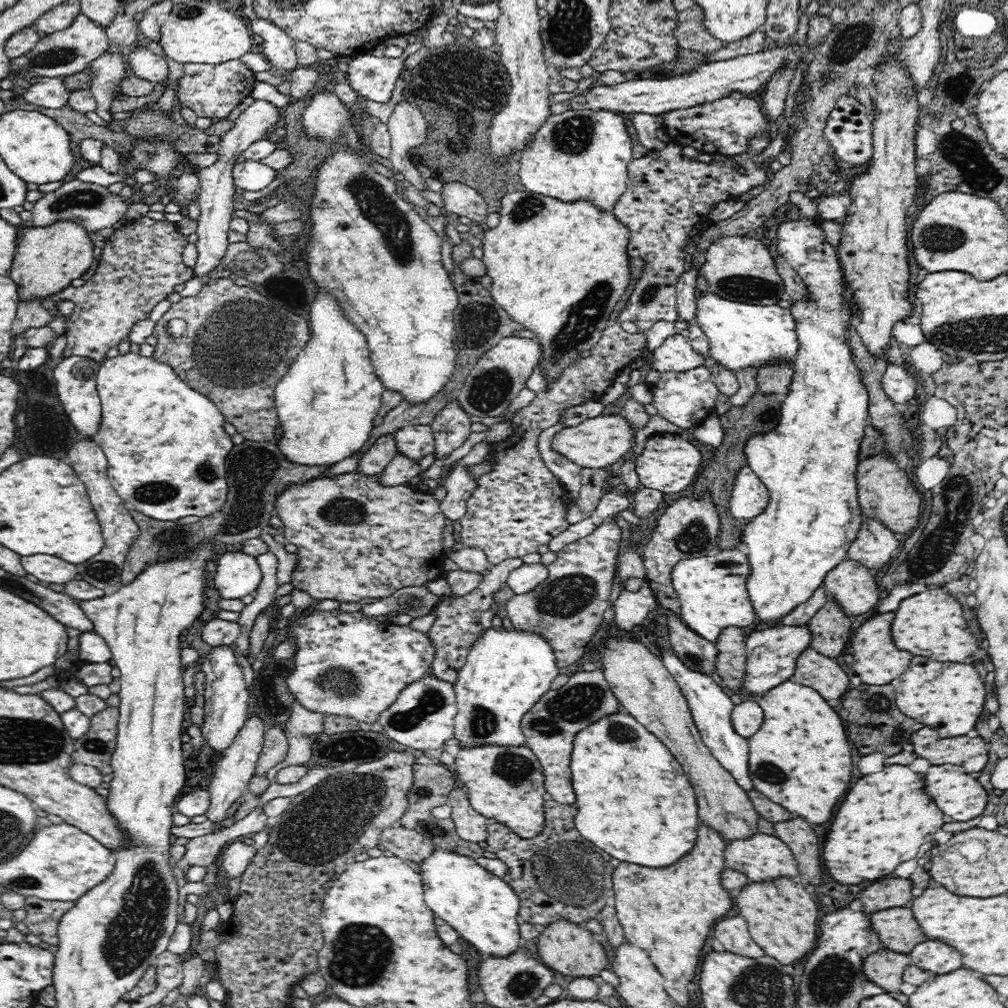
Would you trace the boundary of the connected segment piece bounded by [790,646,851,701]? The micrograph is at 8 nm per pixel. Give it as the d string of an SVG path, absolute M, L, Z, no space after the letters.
M809 646L797 656L795 673L790 678L810 686L824 699L840 699L851 687L846 671L833 658Z

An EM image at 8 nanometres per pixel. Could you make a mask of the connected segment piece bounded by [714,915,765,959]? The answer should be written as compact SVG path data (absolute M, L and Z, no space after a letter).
M736 915L720 919L714 926L714 936L724 944L725 950L736 955L761 958L765 952L749 934L749 927L743 916Z

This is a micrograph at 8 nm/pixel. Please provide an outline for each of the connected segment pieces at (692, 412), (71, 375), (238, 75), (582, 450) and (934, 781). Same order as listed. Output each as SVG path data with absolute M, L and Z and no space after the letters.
M705 364L686 372L661 372L656 384L650 389L652 406L658 411L658 416L684 430L696 428L706 416L713 415L719 396L712 373Z
M85 356L64 357L53 370L58 396L70 421L84 436L94 436L100 426L100 398L98 398L96 374L101 364Z
M240 59L222 64L190 63L183 67L185 74L179 80L177 98L183 108L192 109L197 117L226 118L242 99L250 97L257 81L255 73Z
M621 415L596 416L588 418L578 426L566 427L552 437L551 447L564 458L574 462L581 469L608 469L619 459L625 458L634 447L634 436L628 420Z
M930 766L924 776L926 794L930 794L938 808L956 822L968 822L980 816L990 800L981 782L958 766Z

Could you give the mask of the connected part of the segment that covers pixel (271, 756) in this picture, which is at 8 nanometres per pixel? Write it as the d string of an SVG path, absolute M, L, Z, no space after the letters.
M282 725L271 726L264 737L263 749L256 764L255 774L266 775L270 768L282 762L286 758L288 747L289 742Z

